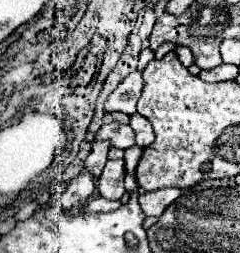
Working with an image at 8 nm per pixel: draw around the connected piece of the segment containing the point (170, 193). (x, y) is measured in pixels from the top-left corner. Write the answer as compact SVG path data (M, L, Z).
M167 187L167 189L157 189L157 191L149 191L149 193L141 193L139 195L139 205L143 209L145 215L153 215L153 217L161 217L161 213L181 195L183 191L177 187Z

